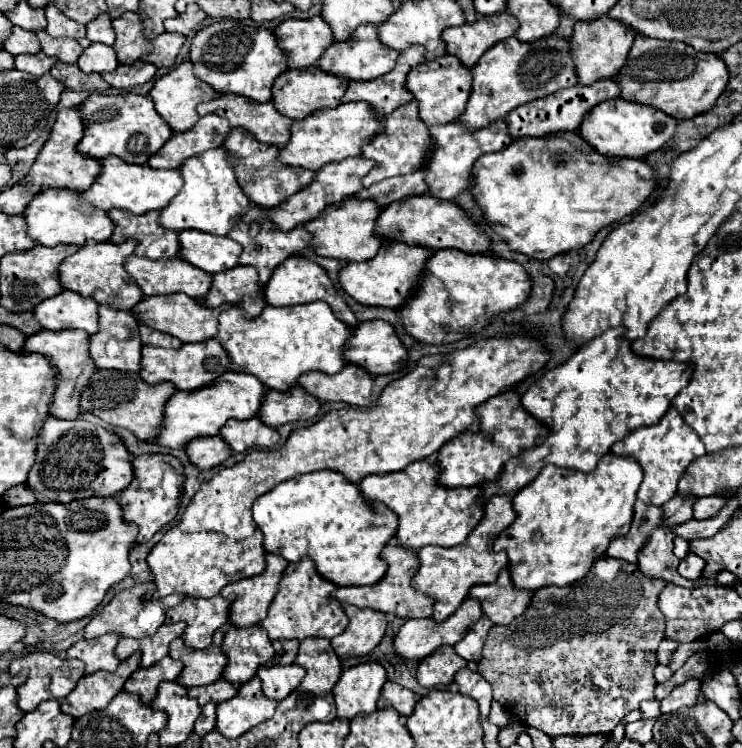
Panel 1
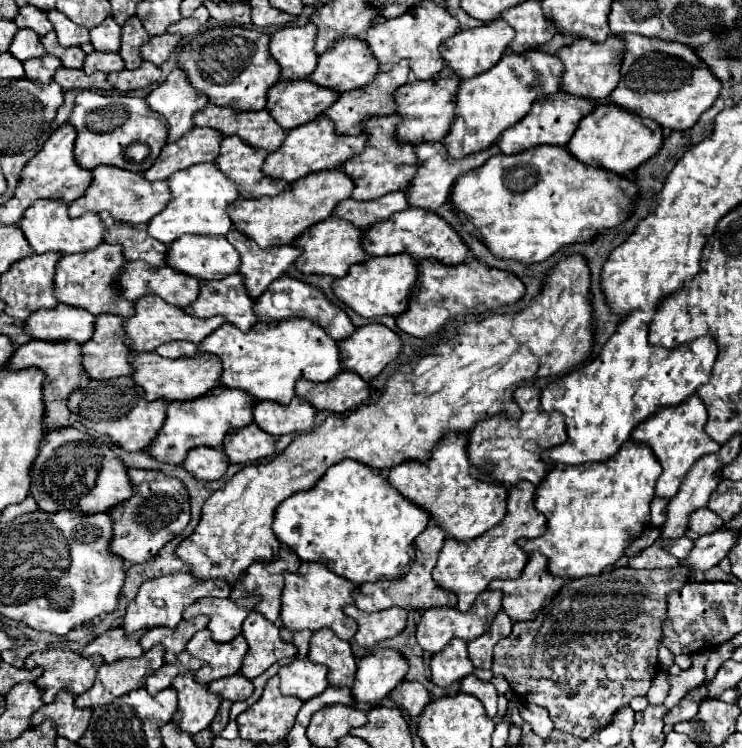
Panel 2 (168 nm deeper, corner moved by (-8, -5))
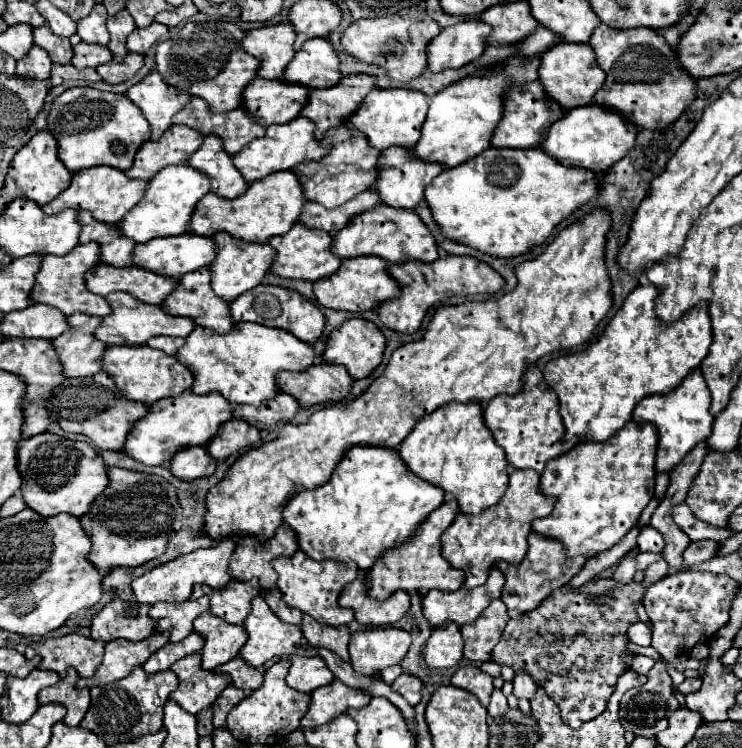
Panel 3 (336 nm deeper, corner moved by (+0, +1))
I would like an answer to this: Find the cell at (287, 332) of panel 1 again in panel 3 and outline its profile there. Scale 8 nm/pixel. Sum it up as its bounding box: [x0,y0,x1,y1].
[176,322,314,406]

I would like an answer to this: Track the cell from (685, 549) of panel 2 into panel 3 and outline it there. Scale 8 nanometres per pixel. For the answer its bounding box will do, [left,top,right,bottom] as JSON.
[638,526,664,552]

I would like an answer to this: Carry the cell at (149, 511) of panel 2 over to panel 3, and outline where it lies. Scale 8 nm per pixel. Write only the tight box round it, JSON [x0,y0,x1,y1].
[80,468,180,572]

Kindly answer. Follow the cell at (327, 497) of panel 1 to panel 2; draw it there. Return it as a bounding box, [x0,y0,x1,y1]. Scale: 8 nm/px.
[272,460,428,584]

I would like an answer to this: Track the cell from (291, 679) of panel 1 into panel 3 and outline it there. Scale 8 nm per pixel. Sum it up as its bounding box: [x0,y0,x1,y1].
[286,656,334,692]

